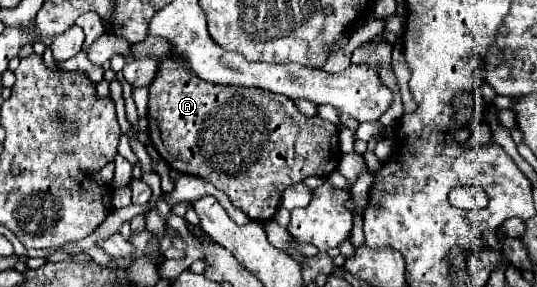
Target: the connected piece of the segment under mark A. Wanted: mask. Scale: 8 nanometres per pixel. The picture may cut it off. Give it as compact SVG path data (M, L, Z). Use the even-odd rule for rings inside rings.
M162 61L162 73L158 73L158 77L152 81L150 89L150 103L148 103L148 135L152 145L156 147L156 151L162 155L162 159L170 165L170 169L174 171L184 171L196 177L202 177L206 181L210 181L216 189L224 191L232 205L236 205L238 209L242 209L248 217L262 217L262 223L270 221L274 217L274 213L280 207L280 199L282 199L282 191L294 183L300 183L304 177L308 175L316 175L316 177L328 177L332 171L336 171L338 161L340 161L340 129L320 117L306 117L298 111L298 107L294 105L294 101L290 101L288 97L278 97L276 93L266 93L264 89L226 89L226 87L218 87L218 85L206 85L206 81L198 81L198 77L194 77L190 73L190 69L186 69L186 65L182 65L180 61Z

